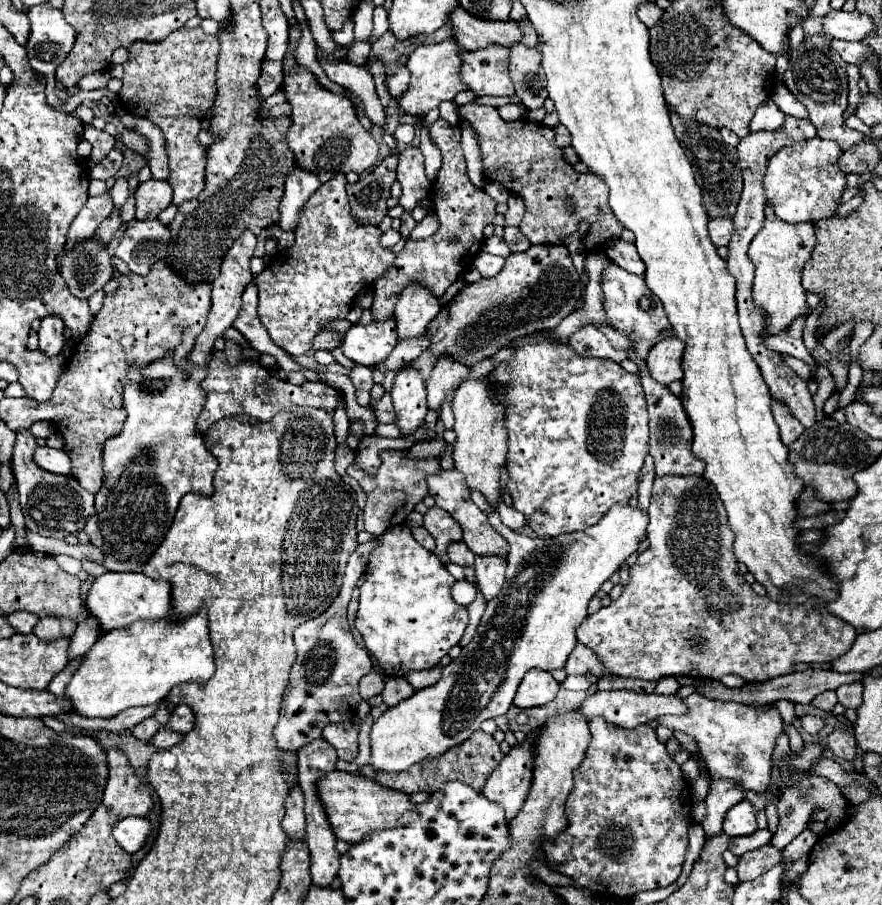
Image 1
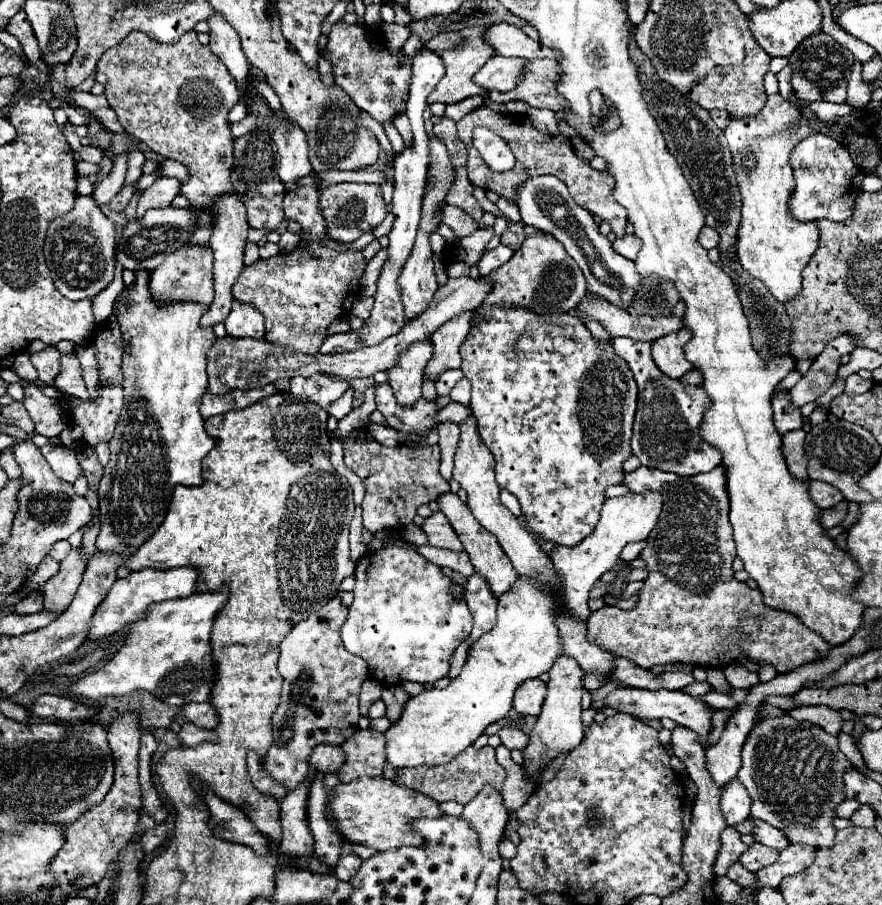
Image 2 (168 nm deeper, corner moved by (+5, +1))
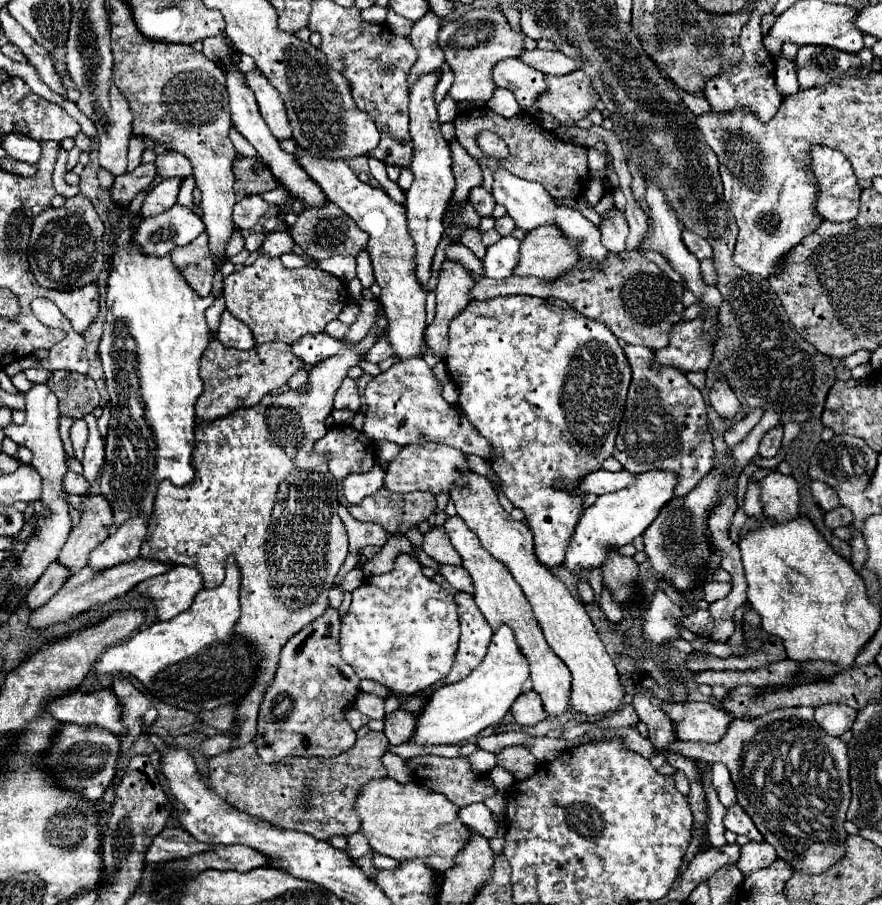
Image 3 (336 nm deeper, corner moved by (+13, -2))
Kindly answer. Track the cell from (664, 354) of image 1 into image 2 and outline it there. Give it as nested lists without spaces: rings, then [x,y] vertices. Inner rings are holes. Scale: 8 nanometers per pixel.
[[[683,327],[675,333],[669,333],[653,341],[653,361],[665,375],[681,379],[687,371],[693,369],[693,365],[685,361],[685,353],[683,353],[683,347],[689,341],[689,337],[691,337],[689,329]]]

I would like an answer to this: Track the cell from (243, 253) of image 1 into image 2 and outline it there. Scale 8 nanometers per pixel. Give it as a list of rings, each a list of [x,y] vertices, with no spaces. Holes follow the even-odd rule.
[[[131,31],[121,43],[107,49],[99,59],[97,71],[107,75],[105,97],[123,129],[143,141],[153,153],[185,163],[189,181],[181,185],[181,195],[189,199],[193,209],[213,211],[209,247],[215,253],[215,301],[207,315],[203,315],[201,327],[225,321],[233,303],[231,287],[245,265],[243,247],[249,231],[245,205],[233,193],[231,185],[235,139],[227,113],[239,101],[237,83],[223,61],[207,45],[197,41],[195,31],[183,33],[175,45],[161,45],[141,31]]]

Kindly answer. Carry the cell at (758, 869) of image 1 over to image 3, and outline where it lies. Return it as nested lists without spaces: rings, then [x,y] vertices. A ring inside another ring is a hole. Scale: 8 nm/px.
[[[749,842],[747,846],[741,848],[741,856],[737,860],[737,868],[741,870],[743,876],[749,876],[777,860],[775,848],[767,842]]]

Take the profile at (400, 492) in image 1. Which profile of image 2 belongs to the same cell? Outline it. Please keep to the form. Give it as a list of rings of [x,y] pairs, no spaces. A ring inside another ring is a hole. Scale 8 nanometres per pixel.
[[[367,429],[351,431],[341,437],[335,431],[329,433],[329,439],[337,439],[343,443],[345,465],[363,481],[365,499],[363,507],[363,525],[367,531],[377,533],[385,529],[401,529],[413,521],[417,515],[417,507],[437,501],[441,495],[449,491],[449,483],[439,473],[439,447],[417,447],[411,449],[407,445],[383,447],[373,439]]]

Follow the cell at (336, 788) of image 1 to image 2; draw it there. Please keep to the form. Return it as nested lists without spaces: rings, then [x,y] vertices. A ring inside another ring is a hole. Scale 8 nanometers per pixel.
[[[361,777],[349,783],[341,783],[335,787],[335,795],[331,801],[331,809],[339,823],[343,837],[353,843],[361,843],[373,847],[377,851],[413,845],[421,847],[425,841],[419,833],[413,833],[411,821],[421,817],[443,817],[445,813],[439,809],[439,803],[415,789],[405,789],[391,779],[385,777]]]

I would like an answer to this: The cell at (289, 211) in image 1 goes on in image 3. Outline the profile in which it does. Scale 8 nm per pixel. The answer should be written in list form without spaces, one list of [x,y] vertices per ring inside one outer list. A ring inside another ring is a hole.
[[[257,72],[257,74],[245,74],[245,78],[247,78],[249,88],[257,96],[259,112],[261,112],[265,124],[269,126],[271,134],[277,140],[291,138],[291,126],[289,126],[287,112],[285,112],[285,106],[283,106],[283,100],[281,100],[279,92],[265,80],[265,76],[261,72]]]

